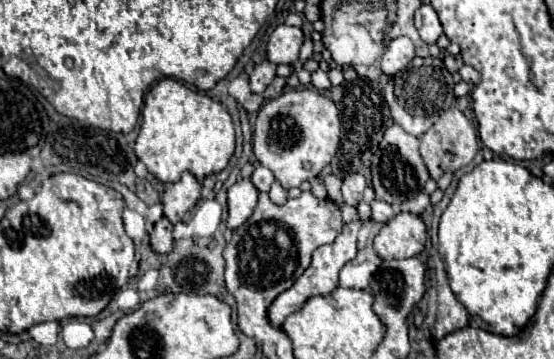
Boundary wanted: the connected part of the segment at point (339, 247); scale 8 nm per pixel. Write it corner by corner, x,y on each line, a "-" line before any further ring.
356,219
356,221
350,221
344,225
342,233
336,237
334,243
326,245
326,247
318,247
314,253
312,253
312,263
310,267
302,273
302,277
290,287
286,289
282,295
276,297
276,301
270,305
270,311
268,311
268,317
270,317
270,323
280,327
282,321
292,315
294,311
298,311
310,297
316,297
316,295
330,295
336,287
338,287
338,273
340,269
352,261
356,257
356,237
358,237
358,231
362,225
366,225
368,221
362,221
362,219

